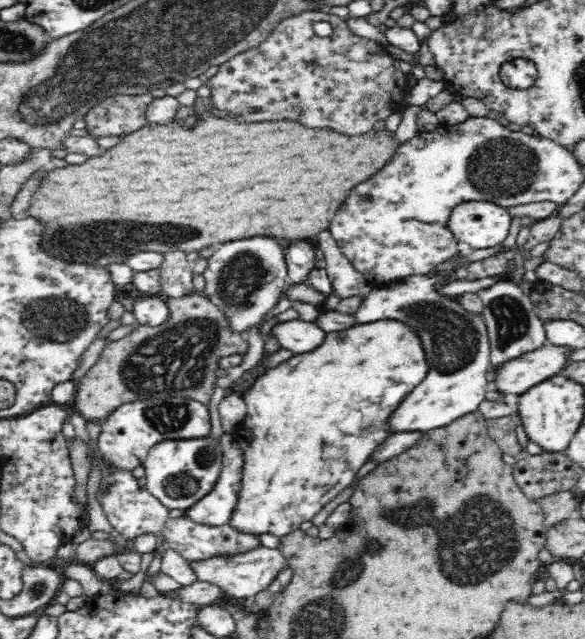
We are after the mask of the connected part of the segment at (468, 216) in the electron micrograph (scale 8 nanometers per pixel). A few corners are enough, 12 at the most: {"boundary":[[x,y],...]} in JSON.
{"boundary":[[494,202],[454,207],[448,228],[474,250],[502,244],[512,215]]}

